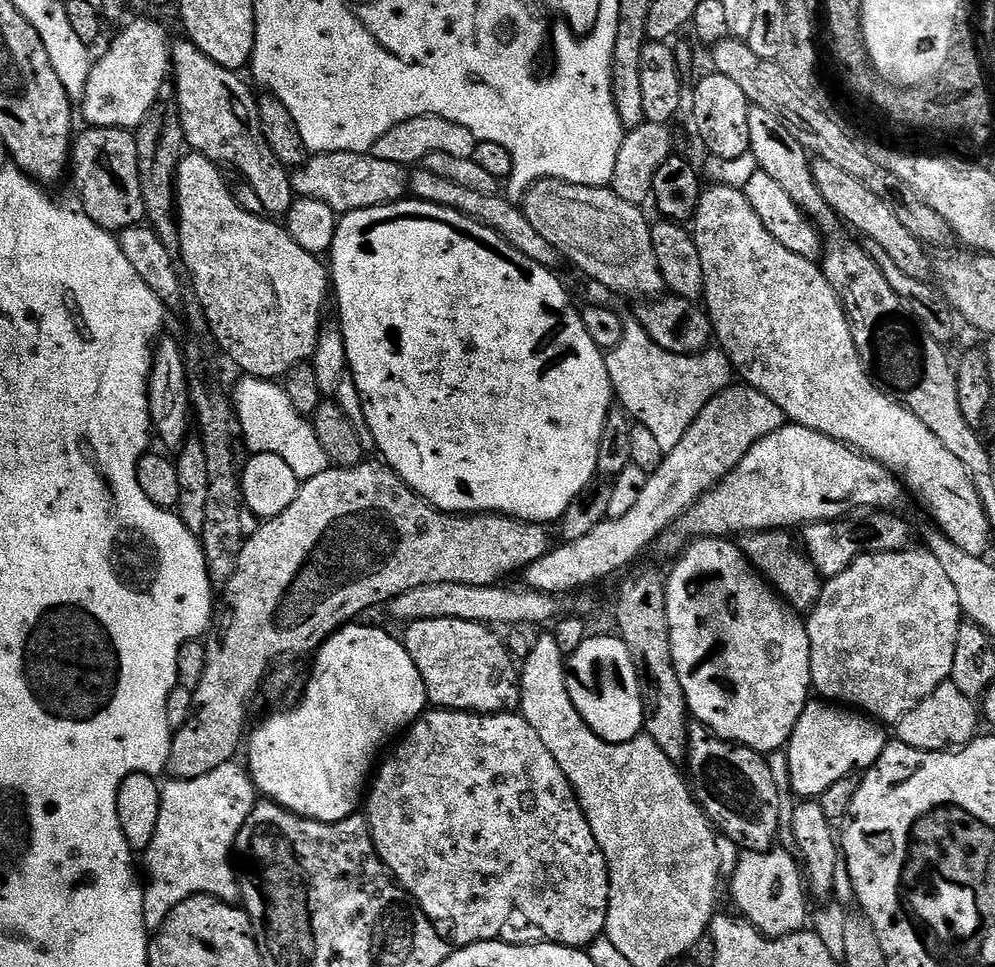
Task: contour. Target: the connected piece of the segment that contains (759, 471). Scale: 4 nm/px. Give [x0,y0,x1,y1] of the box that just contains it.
[674,422,902,538]

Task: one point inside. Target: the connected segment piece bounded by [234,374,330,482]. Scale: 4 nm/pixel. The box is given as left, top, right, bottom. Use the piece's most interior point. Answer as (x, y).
(269, 422)

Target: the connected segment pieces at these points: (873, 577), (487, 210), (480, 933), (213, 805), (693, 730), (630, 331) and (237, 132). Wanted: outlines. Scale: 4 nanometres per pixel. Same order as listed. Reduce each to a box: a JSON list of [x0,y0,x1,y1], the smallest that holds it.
[[806,546,962,726],[410,166,558,269],[366,708,610,949],[142,762,258,930],[686,722,780,852],[606,318,734,454],[172,38,294,218]]

